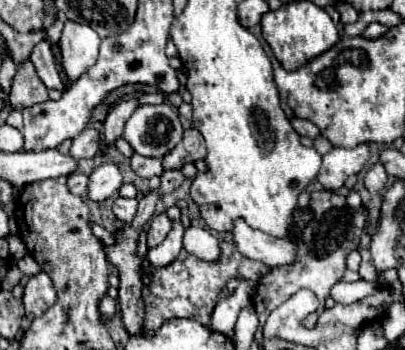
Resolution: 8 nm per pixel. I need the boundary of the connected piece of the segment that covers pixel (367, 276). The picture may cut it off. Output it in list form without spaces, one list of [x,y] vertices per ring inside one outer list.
[[[360,250],[360,256],[362,256],[362,264],[360,264],[360,276],[362,280],[368,280],[368,282],[376,282],[380,272],[374,268],[372,260],[370,260],[370,252],[368,250]]]

